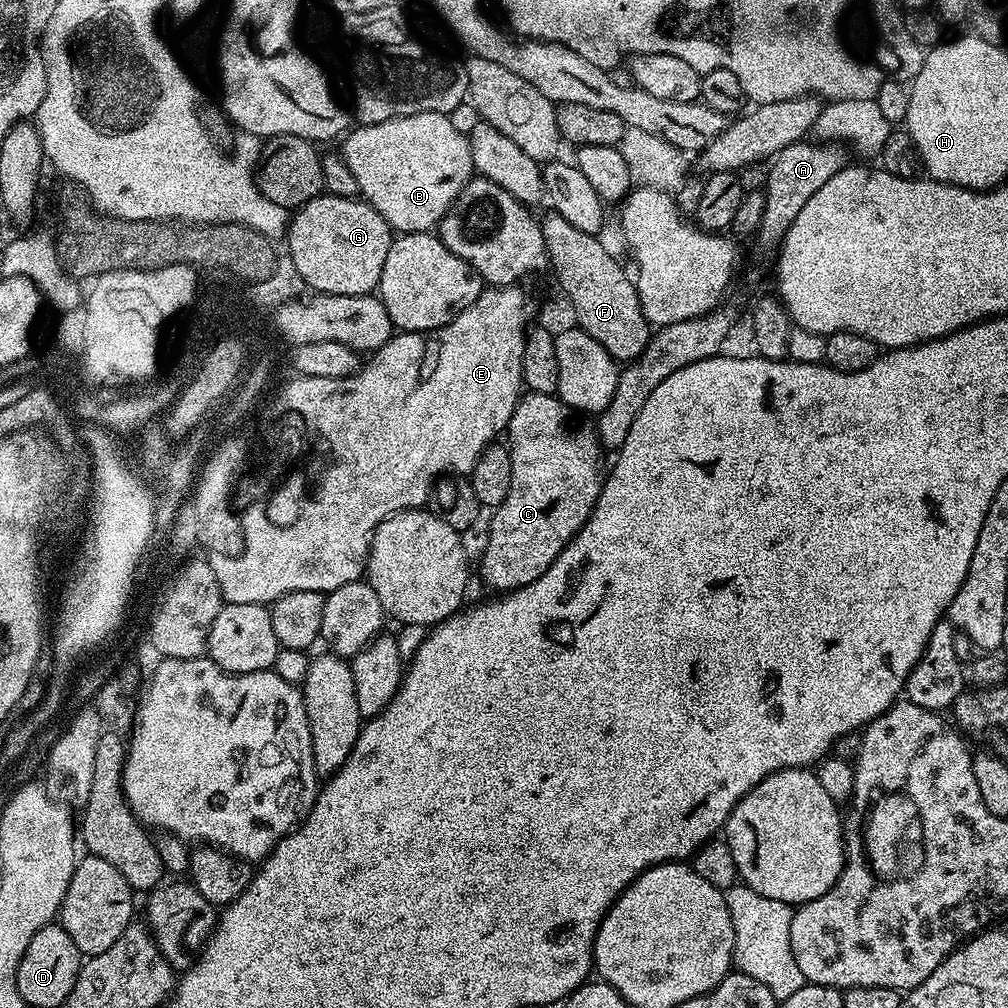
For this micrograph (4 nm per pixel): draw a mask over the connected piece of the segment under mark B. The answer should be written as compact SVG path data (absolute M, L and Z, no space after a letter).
M443 112L360 124L343 137L342 143L342 155L358 182L359 195L386 218L389 228L400 234L426 232L439 225L456 195L474 176L468 137L454 130Z

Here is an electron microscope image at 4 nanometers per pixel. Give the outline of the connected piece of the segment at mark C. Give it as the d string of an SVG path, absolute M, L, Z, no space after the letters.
M525 391L516 403L506 429L506 447L512 463L510 490L504 501L491 513L488 541L480 556L480 572L490 587L497 588L497 593L521 588L539 578L556 561L558 554L562 554L564 547L571 542L592 513L602 483L602 445L595 427L584 420L587 419L581 413L568 404L563 404L555 394Z

